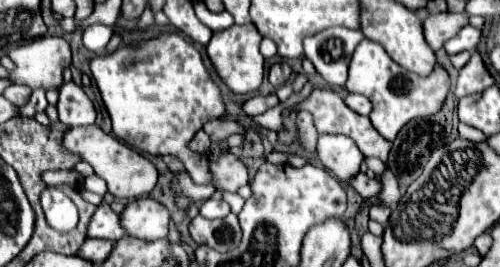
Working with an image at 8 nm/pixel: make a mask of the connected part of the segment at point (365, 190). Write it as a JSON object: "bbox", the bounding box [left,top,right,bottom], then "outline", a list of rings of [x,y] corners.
{"bbox":[352,173,382,199],"outline":[[[358,173],[358,175],[352,179],[352,187],[354,187],[364,199],[368,199],[368,197],[374,197],[374,195],[380,193],[382,183],[380,183],[380,179],[376,179],[376,177],[370,177],[370,175],[366,175],[366,173]]]}

